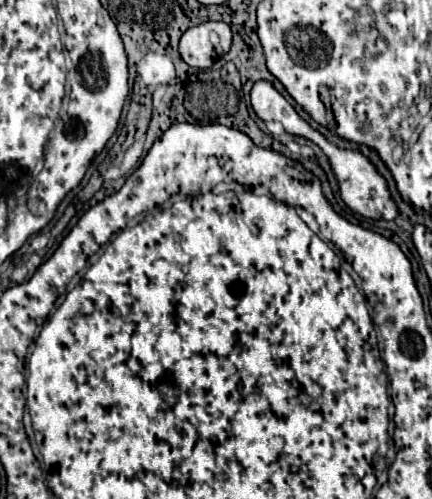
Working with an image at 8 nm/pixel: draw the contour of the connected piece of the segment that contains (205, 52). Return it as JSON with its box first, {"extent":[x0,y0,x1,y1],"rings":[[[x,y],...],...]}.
{"extent":[180,21,232,69],"rings":[[[206,21],[188,29],[180,39],[180,55],[190,67],[208,69],[228,53],[232,31],[226,23]]]}

